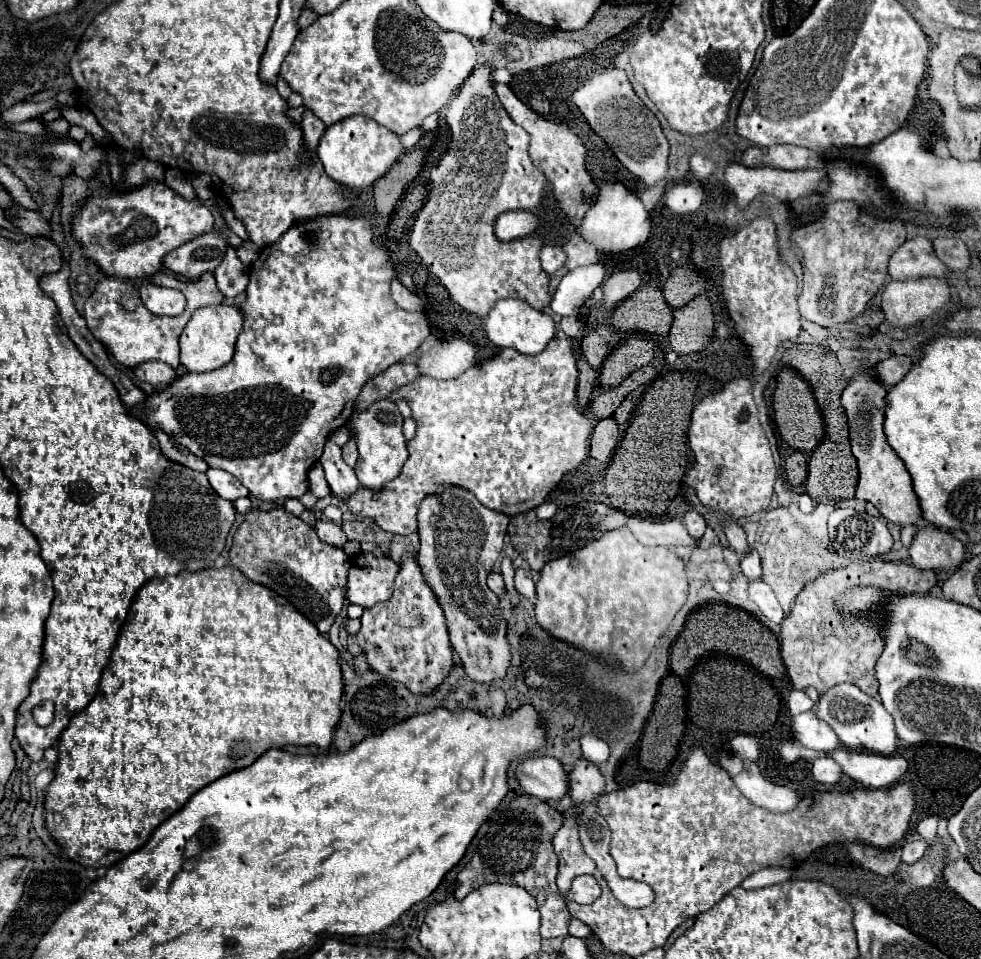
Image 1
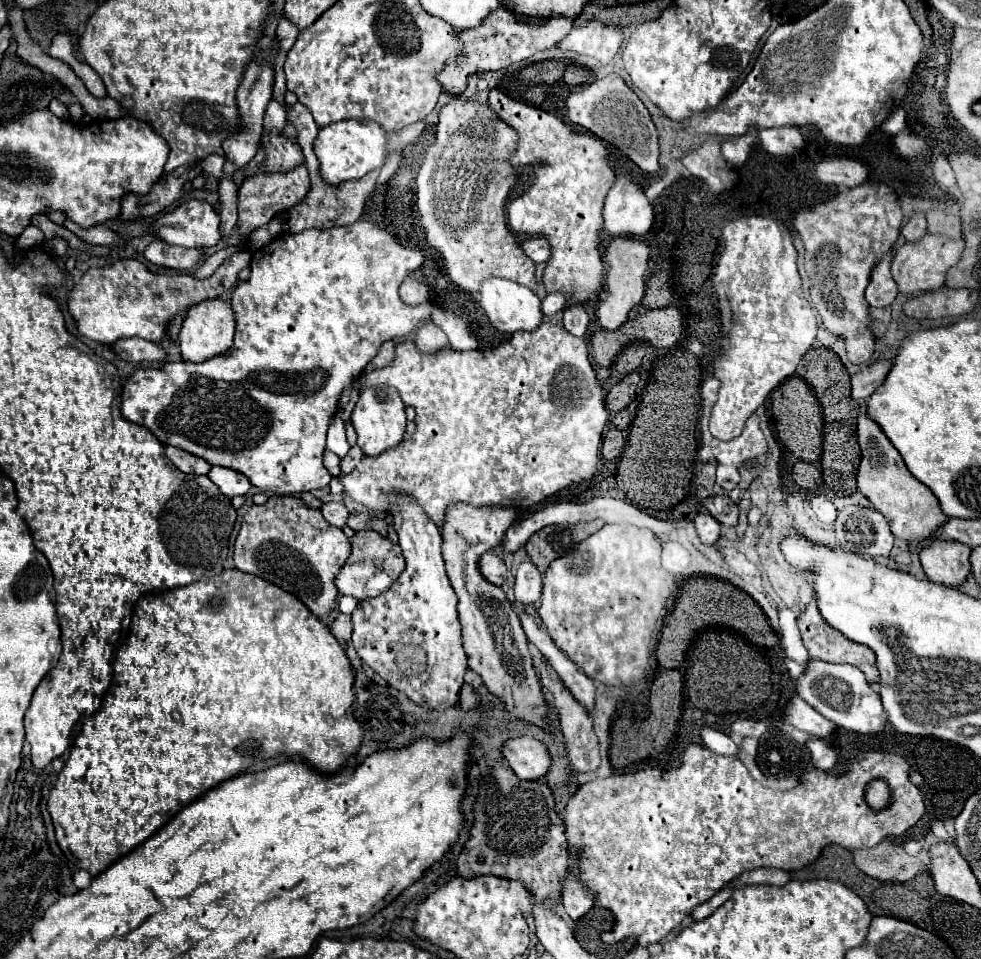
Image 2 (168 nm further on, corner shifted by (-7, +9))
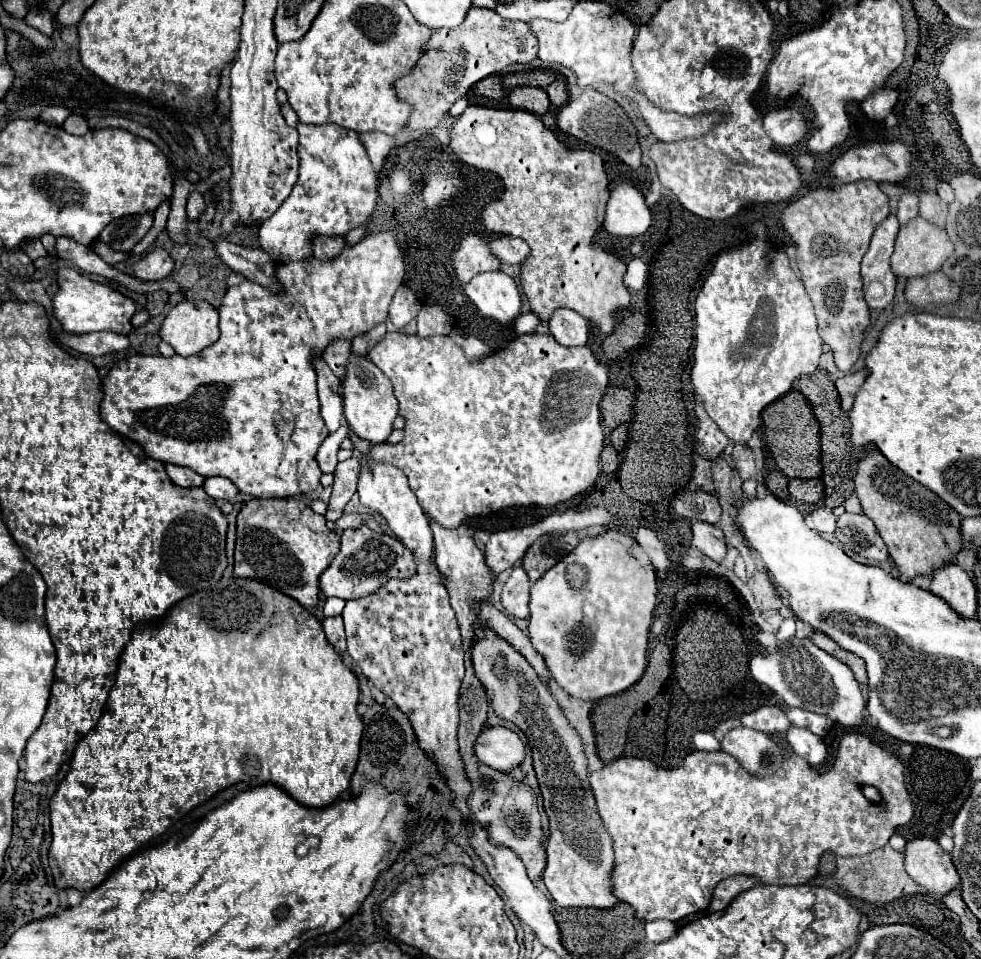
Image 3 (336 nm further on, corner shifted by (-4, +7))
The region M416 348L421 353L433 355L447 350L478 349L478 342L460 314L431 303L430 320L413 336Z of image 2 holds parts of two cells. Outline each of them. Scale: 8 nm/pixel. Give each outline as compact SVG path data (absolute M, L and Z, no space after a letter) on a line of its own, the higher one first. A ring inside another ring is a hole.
M433 302L430 308L430 320L445 332L453 350L478 349L478 342L468 322L463 320L460 314L452 313Z
M426 320L425 324L415 332L413 336L416 348L421 353L433 355L441 351L453 350L448 337L440 327L436 327L431 320Z

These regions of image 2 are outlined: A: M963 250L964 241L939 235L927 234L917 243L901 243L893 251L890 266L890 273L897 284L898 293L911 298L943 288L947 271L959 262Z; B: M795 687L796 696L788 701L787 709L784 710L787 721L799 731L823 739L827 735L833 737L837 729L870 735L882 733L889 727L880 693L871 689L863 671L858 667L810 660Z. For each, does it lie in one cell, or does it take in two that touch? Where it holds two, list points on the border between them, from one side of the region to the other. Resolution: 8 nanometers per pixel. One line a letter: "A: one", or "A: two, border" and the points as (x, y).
A: one
B: two, border (796, 695), (803, 698), (828, 718), (837, 728)

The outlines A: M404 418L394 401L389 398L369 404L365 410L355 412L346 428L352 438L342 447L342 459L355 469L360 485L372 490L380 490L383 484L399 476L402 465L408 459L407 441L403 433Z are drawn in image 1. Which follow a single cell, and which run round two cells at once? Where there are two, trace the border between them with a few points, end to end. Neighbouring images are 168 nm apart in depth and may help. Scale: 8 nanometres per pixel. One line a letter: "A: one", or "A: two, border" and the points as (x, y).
A: two, border (352, 437), (357, 452), (355, 468)

